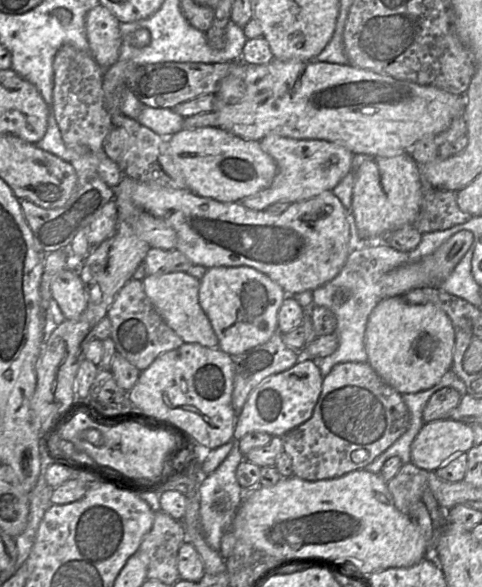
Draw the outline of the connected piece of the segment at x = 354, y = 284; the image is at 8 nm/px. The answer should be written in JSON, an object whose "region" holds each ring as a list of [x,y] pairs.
{"region":[[[371,242],[353,247],[341,271],[328,283],[313,291],[307,290],[293,295],[293,298],[306,311],[312,306],[328,308],[336,317],[334,334],[338,339],[338,348],[331,355],[317,360],[321,376],[324,378],[331,369],[345,362],[367,362],[364,335],[370,313],[383,299],[380,291],[381,277],[401,265],[414,263],[412,251],[400,252],[384,242]]]}

